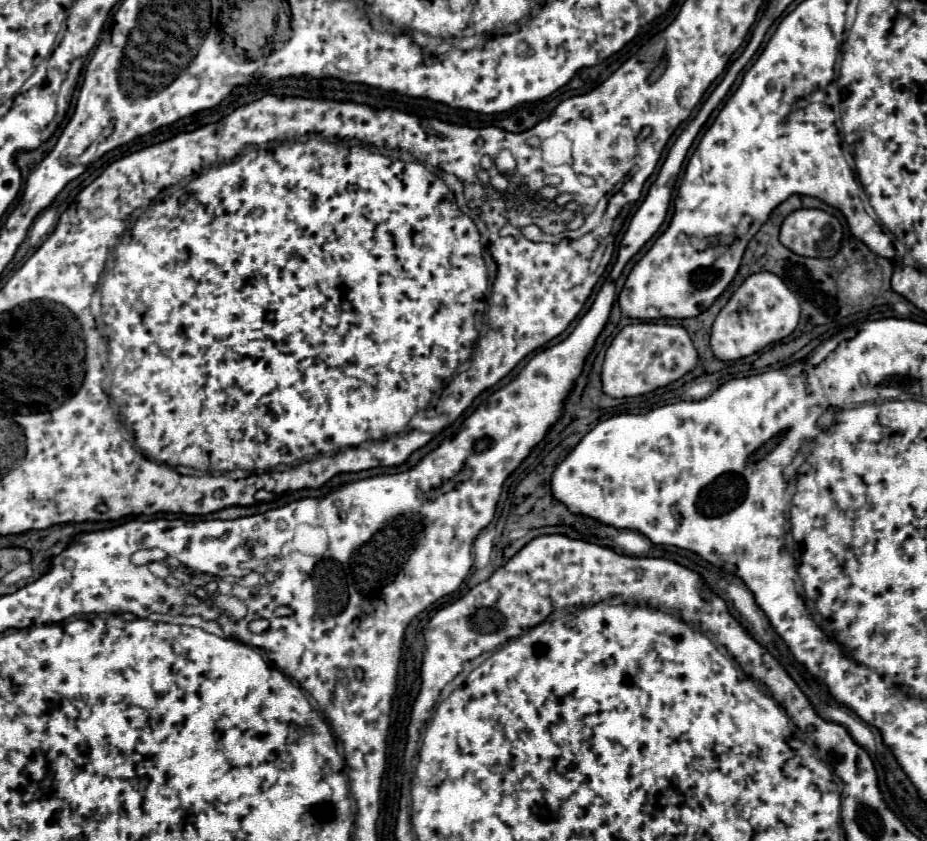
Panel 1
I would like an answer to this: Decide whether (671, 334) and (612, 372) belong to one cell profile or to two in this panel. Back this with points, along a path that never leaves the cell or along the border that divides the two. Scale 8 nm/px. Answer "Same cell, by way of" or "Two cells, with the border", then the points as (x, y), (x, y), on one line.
Same cell, by way of (656, 341), (611, 369)

